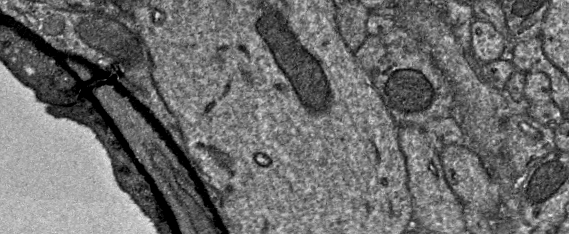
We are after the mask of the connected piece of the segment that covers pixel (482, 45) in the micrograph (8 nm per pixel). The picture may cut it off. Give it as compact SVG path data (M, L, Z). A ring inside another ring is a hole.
M475 18L471 23L471 50L485 64L507 55L508 45L491 23Z

